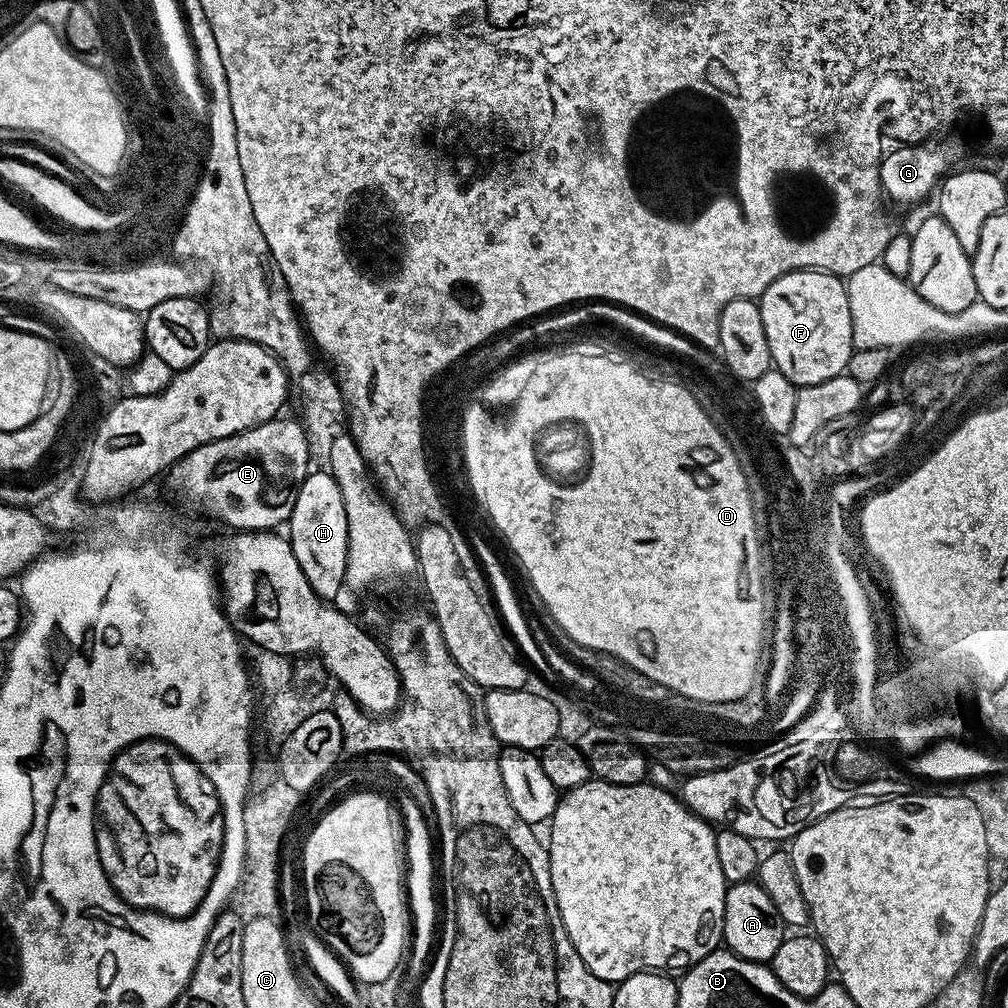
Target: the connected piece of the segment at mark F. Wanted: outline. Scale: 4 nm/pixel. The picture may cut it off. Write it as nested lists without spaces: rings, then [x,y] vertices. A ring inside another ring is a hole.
[[[791,272],[768,287],[758,297],[762,326],[766,329],[766,342],[770,342],[770,354],[775,371],[781,372],[791,384],[803,386],[814,382],[826,382],[826,378],[841,375],[850,362],[852,347],[852,319],[845,281],[828,272]]]

